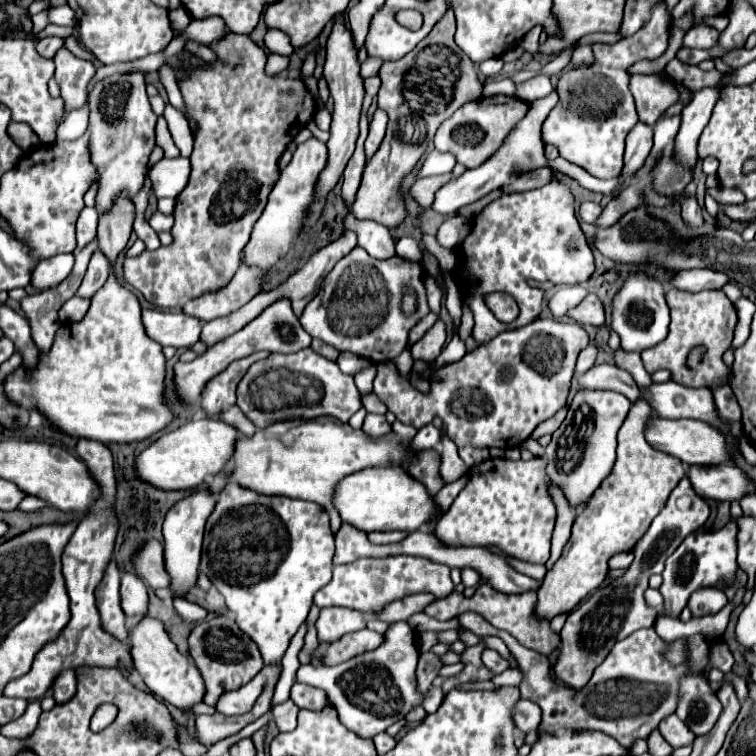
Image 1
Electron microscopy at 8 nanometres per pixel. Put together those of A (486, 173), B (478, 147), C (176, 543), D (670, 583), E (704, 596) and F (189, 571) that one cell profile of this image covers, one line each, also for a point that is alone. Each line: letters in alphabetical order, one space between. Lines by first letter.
A
B
C F
D
E

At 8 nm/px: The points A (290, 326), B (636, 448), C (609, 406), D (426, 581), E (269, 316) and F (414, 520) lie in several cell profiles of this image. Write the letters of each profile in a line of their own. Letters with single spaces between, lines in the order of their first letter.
A E
B
C
D
F

